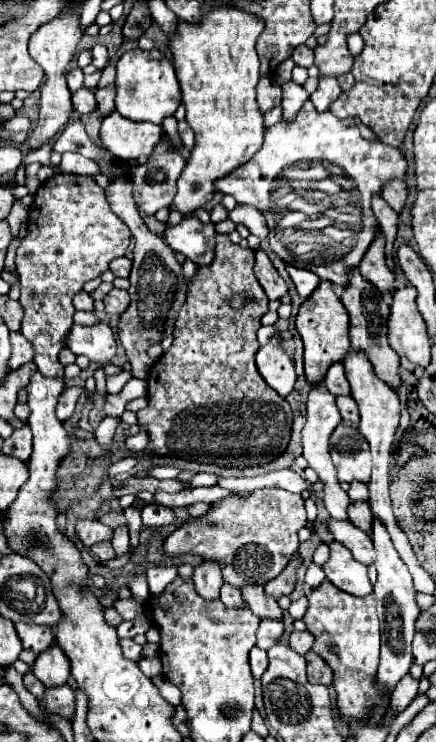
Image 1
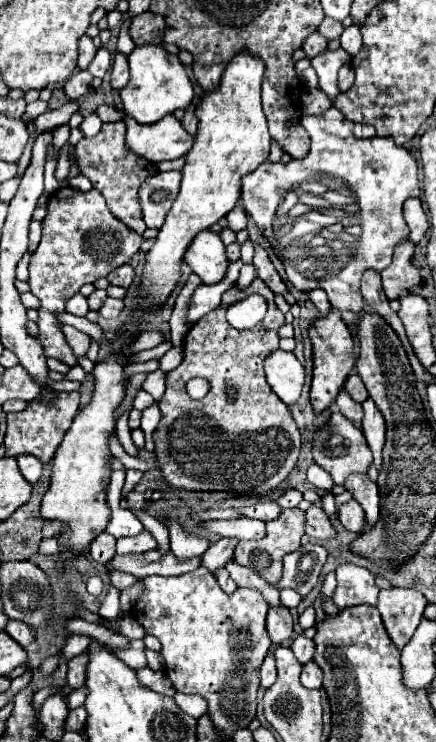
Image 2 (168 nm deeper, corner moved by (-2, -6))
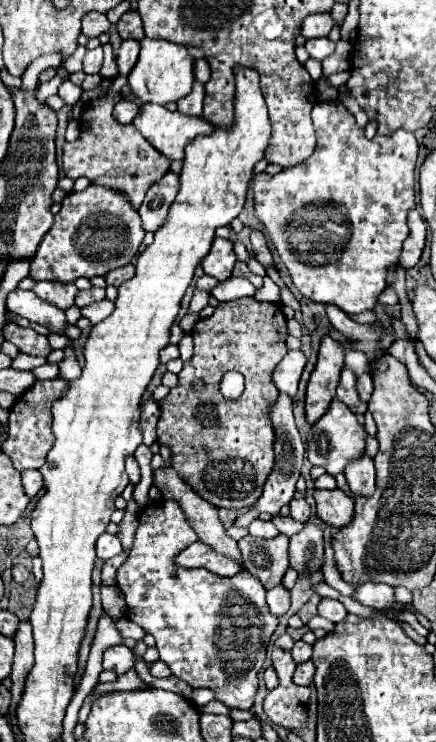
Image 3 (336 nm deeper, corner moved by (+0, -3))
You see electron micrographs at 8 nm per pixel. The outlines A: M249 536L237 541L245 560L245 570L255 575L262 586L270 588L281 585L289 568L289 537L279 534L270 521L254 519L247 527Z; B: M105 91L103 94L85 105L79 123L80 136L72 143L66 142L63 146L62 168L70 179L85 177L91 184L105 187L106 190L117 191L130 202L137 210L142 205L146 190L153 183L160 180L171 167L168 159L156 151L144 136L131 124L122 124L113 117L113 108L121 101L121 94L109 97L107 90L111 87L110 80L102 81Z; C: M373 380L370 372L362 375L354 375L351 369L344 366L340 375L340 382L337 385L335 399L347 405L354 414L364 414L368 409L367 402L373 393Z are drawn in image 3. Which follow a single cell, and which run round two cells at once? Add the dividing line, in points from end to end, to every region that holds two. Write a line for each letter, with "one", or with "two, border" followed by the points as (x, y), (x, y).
A: two, border (279, 534), (270, 537), (249, 536)
B: one
C: two, border (357, 377), (355, 379), (355, 391), (366, 402)

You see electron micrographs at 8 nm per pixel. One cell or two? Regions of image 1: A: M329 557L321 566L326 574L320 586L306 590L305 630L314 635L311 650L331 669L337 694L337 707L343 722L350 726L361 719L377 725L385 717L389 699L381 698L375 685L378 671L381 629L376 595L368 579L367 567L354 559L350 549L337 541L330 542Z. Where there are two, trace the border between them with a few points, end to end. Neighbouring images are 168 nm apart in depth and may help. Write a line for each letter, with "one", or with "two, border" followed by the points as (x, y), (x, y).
A: two, border (326, 579), (351, 595), (362, 596), (370, 592), (372, 593)

